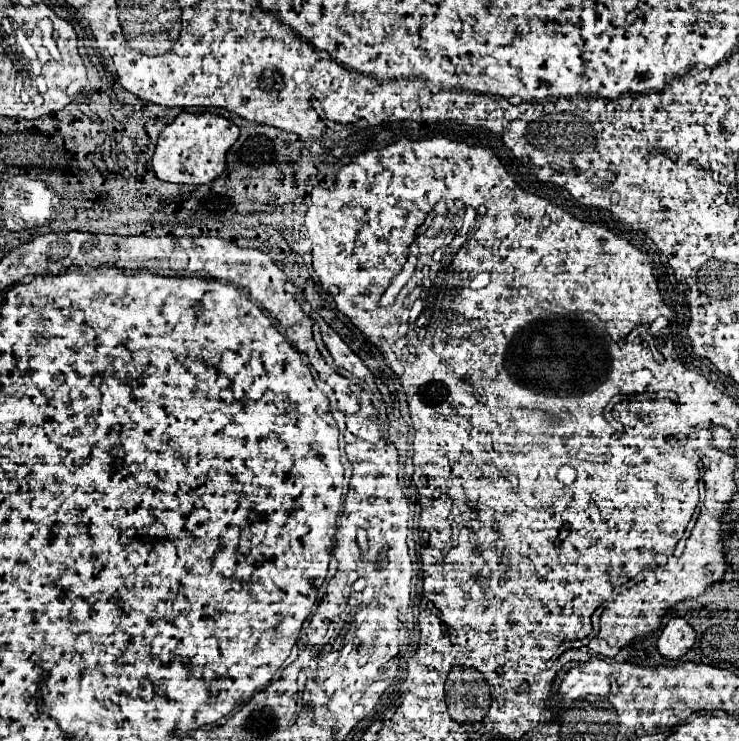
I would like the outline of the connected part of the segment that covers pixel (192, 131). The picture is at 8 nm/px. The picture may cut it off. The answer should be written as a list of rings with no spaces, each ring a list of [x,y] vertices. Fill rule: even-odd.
[[[209,112],[201,113],[201,115],[179,113],[179,117],[175,117],[175,121],[171,125],[167,125],[159,135],[159,141],[157,141],[157,147],[153,153],[153,171],[161,181],[169,181],[169,183],[189,183],[189,185],[211,183],[215,177],[219,177],[223,173],[225,155],[227,155],[229,147],[237,141],[237,137],[239,137],[239,127],[221,115]]]

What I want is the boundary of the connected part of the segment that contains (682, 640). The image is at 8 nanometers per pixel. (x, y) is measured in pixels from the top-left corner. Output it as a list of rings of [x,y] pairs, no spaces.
[[[671,617],[657,639],[657,649],[663,657],[679,659],[695,641],[695,629],[683,617]]]

